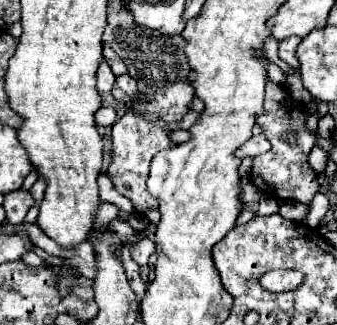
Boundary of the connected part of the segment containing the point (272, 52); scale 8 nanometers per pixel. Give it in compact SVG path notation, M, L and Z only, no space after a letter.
M268 37L265 41L264 51L269 59L281 67L282 71L291 71L291 67L282 61L278 56L278 41L273 37Z

